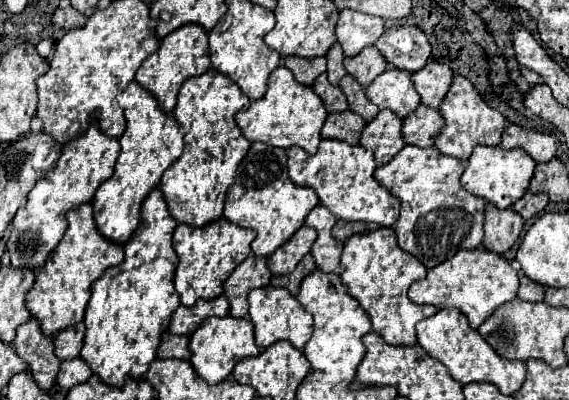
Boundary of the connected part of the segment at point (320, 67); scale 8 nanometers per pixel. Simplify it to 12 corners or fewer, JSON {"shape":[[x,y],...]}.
{"shape":[[286,57],[284,67],[302,85],[326,71],[326,57]]}

